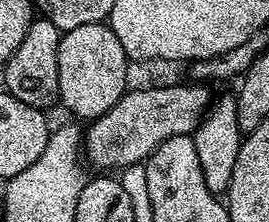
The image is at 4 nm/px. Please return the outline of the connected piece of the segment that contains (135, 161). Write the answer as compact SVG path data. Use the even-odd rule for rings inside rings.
M205 84L158 85L155 89L131 88L104 115L89 122L84 129L84 157L98 171L141 166L160 143L173 137L193 134L207 116L210 93Z

